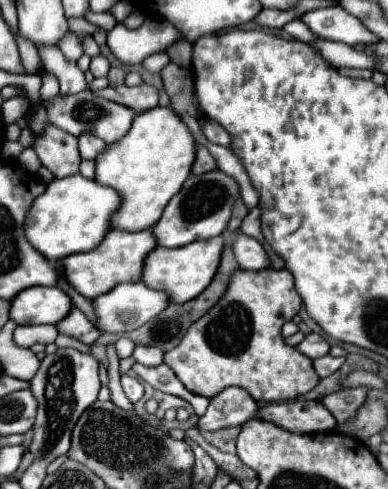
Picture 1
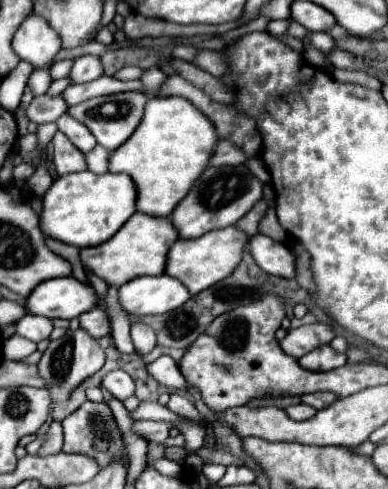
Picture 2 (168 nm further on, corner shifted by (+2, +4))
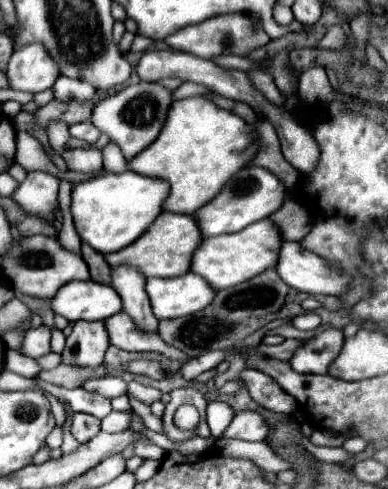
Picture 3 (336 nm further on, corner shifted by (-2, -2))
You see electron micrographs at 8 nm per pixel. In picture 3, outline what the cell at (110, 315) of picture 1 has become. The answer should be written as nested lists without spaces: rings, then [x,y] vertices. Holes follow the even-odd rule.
[[[193,272],[179,278],[149,278],[145,290],[159,320],[195,314],[215,298],[215,290]]]

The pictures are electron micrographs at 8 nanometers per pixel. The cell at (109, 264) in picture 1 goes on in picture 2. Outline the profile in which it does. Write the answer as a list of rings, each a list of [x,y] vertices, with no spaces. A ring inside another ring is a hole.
[[[135,212],[129,218],[129,222],[125,222],[123,228],[111,240],[93,248],[83,248],[81,262],[85,268],[95,272],[99,278],[103,278],[109,286],[123,286],[131,278],[143,274],[153,274],[153,276],[163,274],[167,252],[177,238],[179,234],[175,234],[175,226],[171,226],[171,218]],[[143,270],[151,270],[151,272],[143,272]]]

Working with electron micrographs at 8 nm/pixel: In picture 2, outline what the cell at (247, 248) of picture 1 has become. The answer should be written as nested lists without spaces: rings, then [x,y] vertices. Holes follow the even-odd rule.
[[[257,234],[249,242],[249,250],[255,258],[255,262],[273,276],[279,278],[295,278],[297,276],[297,264],[295,264],[295,252],[289,250],[283,242],[277,242],[269,236]]]

